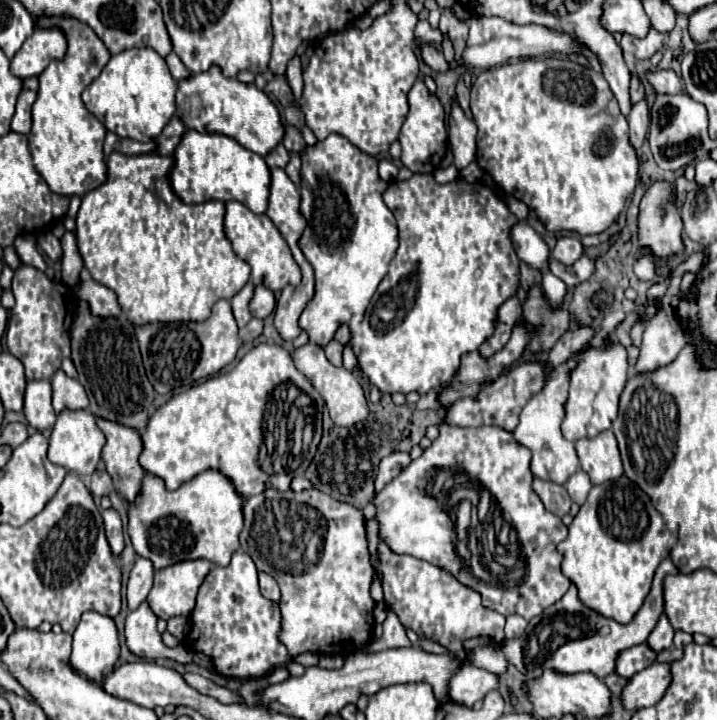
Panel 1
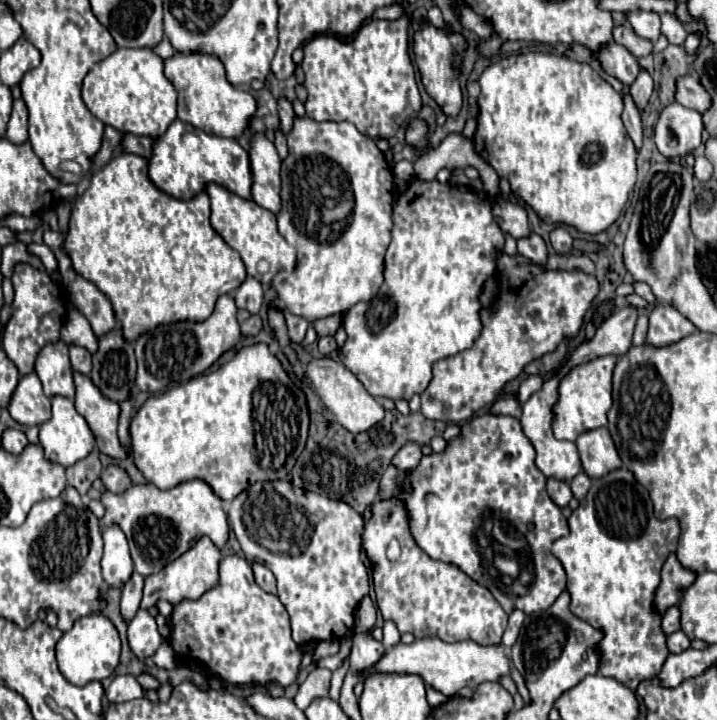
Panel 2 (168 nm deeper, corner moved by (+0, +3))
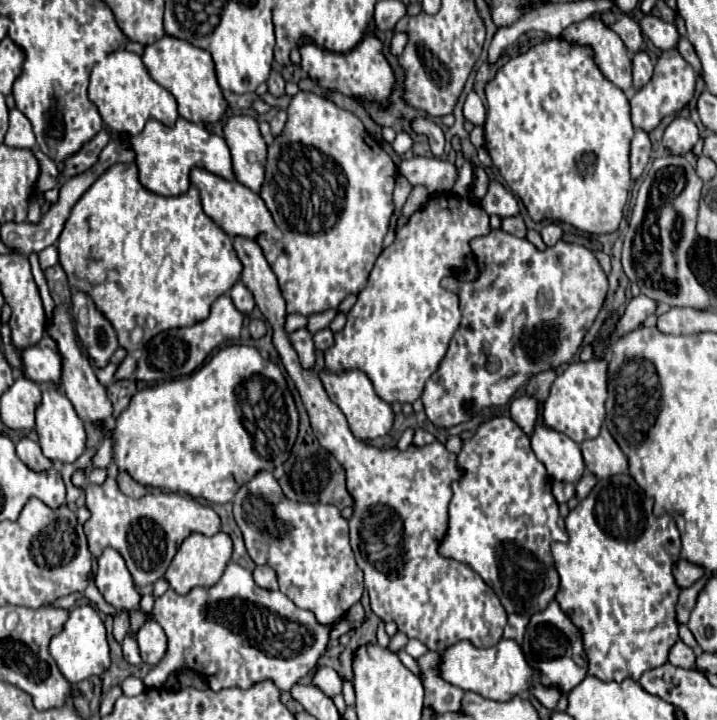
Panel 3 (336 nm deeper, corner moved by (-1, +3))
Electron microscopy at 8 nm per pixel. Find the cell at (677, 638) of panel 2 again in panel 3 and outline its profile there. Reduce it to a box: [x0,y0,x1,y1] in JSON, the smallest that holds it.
[669,639,695,669]

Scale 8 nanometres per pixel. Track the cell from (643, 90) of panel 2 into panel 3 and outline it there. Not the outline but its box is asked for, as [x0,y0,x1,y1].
[633,51,653,91]

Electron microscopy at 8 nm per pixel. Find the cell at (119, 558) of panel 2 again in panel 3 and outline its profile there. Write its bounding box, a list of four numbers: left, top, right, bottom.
[95,547,141,611]

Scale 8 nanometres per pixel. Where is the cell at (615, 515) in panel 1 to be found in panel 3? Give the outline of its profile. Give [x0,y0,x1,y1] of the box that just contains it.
[551,473,681,681]

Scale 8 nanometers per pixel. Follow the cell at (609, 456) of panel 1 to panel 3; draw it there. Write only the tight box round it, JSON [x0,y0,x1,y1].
[581,425,627,479]

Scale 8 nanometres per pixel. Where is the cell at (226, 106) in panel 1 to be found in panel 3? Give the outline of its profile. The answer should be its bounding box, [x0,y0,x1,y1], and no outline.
[143,35,229,123]

